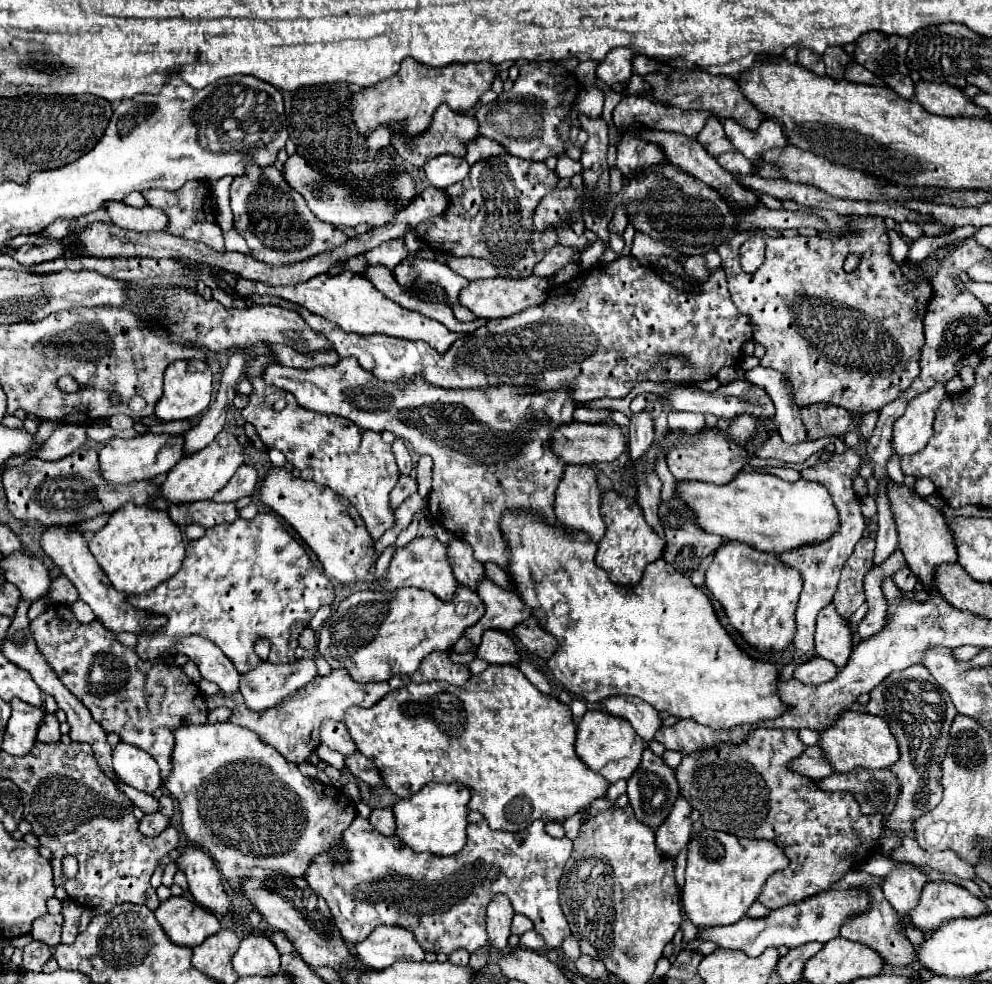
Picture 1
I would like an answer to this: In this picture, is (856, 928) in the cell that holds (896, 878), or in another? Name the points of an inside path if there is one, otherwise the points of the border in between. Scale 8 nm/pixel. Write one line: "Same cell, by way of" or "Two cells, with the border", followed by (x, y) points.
Two cells, with the border (881, 888), (886, 900), (895, 908), (895, 913), (898, 913), (899, 917), (903, 919)

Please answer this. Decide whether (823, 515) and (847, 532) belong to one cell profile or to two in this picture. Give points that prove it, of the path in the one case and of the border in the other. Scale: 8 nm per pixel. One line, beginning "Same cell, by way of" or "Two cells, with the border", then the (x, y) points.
Two cells, with the border (777, 555), (798, 549), (800, 546), (825, 542), (838, 529), (837, 510), (826, 487), (817, 482), (808, 482), (801, 479)

